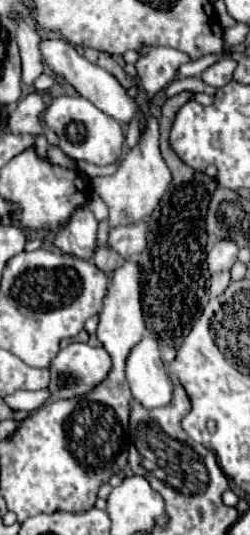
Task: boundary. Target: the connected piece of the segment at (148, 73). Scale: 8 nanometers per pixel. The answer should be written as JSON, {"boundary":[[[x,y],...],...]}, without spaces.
{"boundary":[[[142,47],[140,53],[146,57],[136,61],[138,77],[140,77],[140,89],[146,95],[146,103],[152,101],[152,97],[174,81],[174,75],[182,63],[188,63],[190,57],[186,53],[168,49],[168,47]]]}

